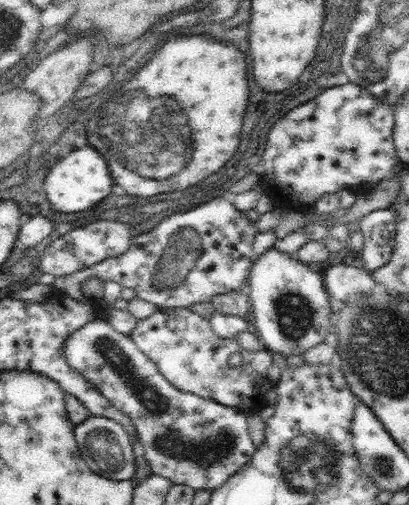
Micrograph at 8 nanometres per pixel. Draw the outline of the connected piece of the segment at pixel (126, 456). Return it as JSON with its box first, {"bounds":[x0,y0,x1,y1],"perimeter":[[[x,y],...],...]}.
{"bounds":[74,416,136,481],"perimeter":[[[89,416],[83,423],[74,426],[77,445],[86,464],[101,477],[115,481],[129,480],[136,473],[134,442],[127,430],[116,421],[106,417]]]}

